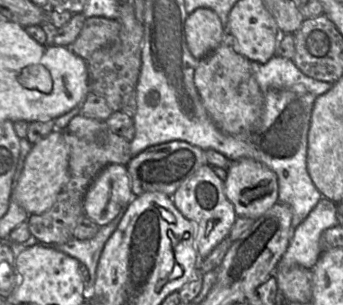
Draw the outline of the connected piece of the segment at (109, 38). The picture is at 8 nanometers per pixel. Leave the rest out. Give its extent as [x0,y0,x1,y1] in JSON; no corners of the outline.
[69,17,119,60]

